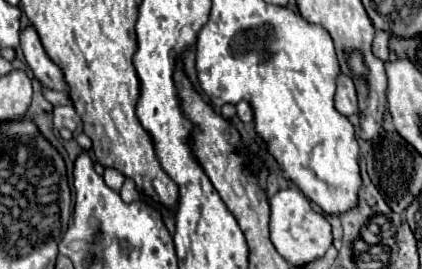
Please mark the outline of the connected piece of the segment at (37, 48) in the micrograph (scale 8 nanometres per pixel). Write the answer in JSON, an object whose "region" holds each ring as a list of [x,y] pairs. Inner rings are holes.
{"region":[[[31,25],[21,31],[21,49],[25,55],[27,67],[33,71],[35,79],[41,81],[43,87],[53,89],[53,91],[63,91],[67,87],[61,67],[49,59],[49,55],[45,53],[39,41],[37,31]]]}

